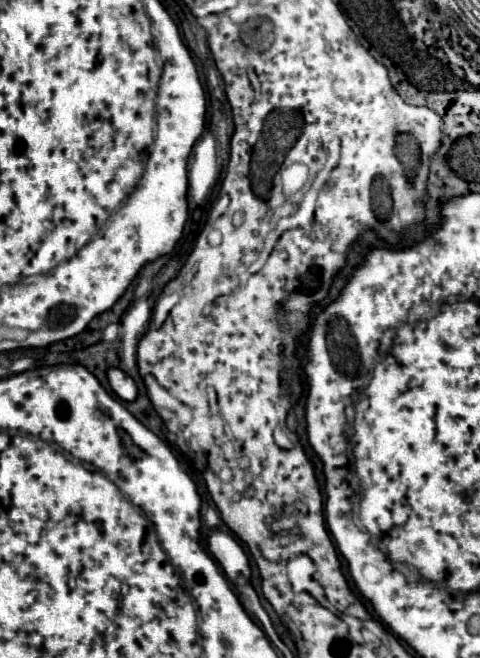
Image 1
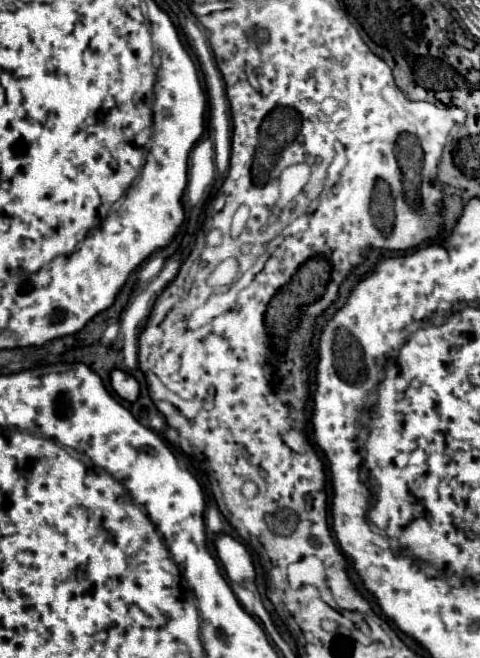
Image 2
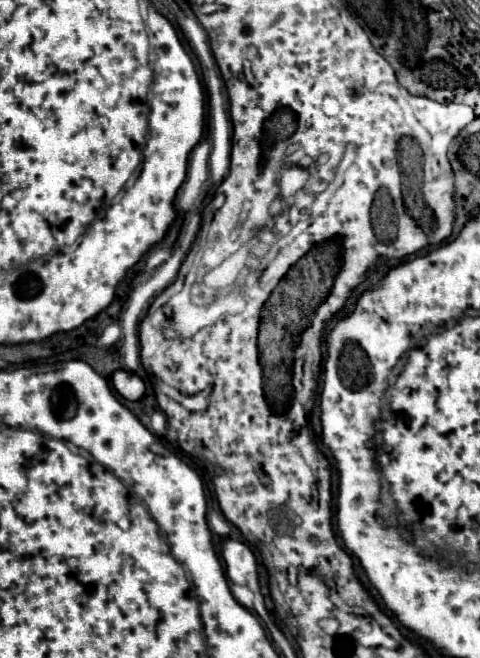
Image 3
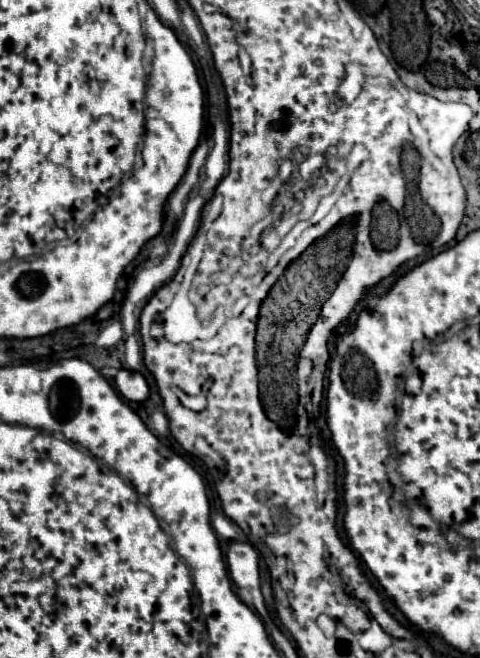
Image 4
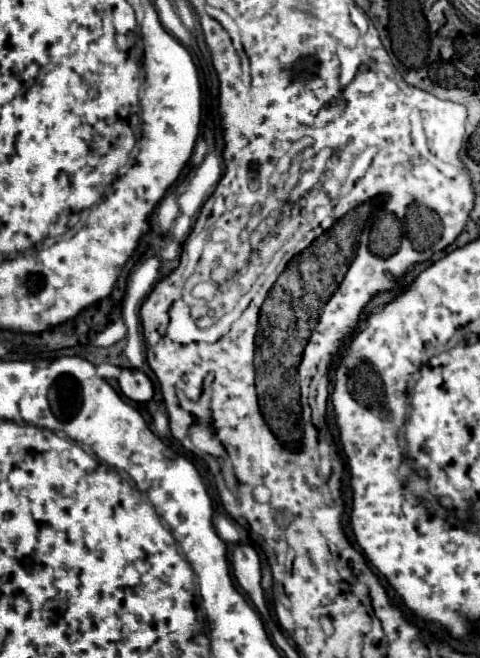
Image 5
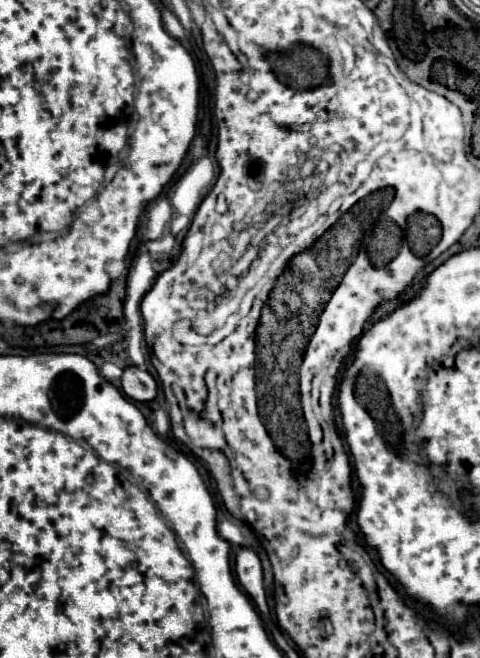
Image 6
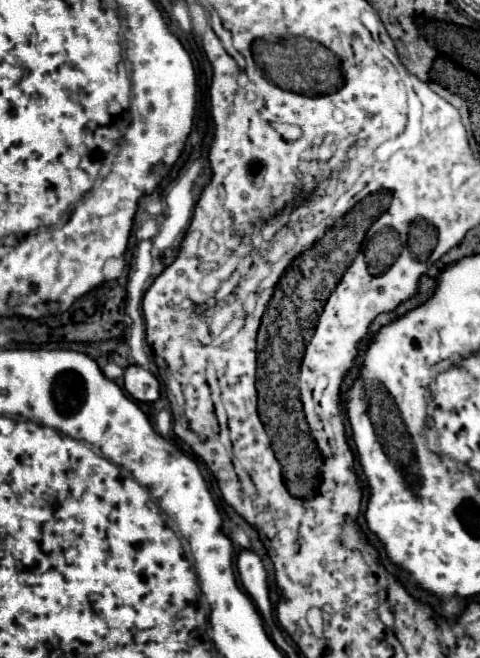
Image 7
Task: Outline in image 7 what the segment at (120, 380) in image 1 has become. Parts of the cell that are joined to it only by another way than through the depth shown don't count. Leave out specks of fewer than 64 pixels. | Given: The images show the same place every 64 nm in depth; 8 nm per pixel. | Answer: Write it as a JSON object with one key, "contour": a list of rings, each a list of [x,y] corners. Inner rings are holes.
{"contour":[[[128,366],[124,372],[124,388],[138,402],[154,402],[160,398],[158,378],[142,366]]]}

